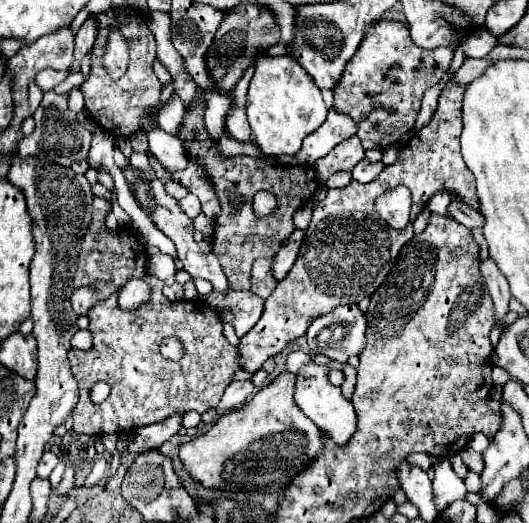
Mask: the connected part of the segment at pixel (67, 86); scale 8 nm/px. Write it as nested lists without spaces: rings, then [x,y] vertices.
[[[81,72],[70,73],[69,76],[63,82],[61,82],[61,84],[58,84],[54,88],[54,91],[58,94],[68,92],[73,87],[81,86],[81,84],[84,83],[85,80],[86,79],[82,76]]]

